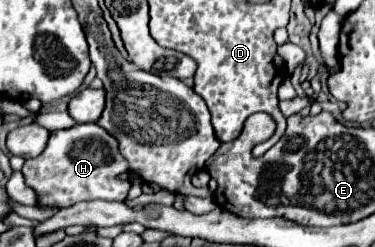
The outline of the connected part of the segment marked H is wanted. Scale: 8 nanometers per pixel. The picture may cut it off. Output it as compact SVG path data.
M76 124L50 132L44 152L26 160L22 166L26 184L42 196L44 204L60 204L62 208L82 200L126 200L130 182L118 180L118 174L126 170L128 164L124 164L116 140L98 124Z

